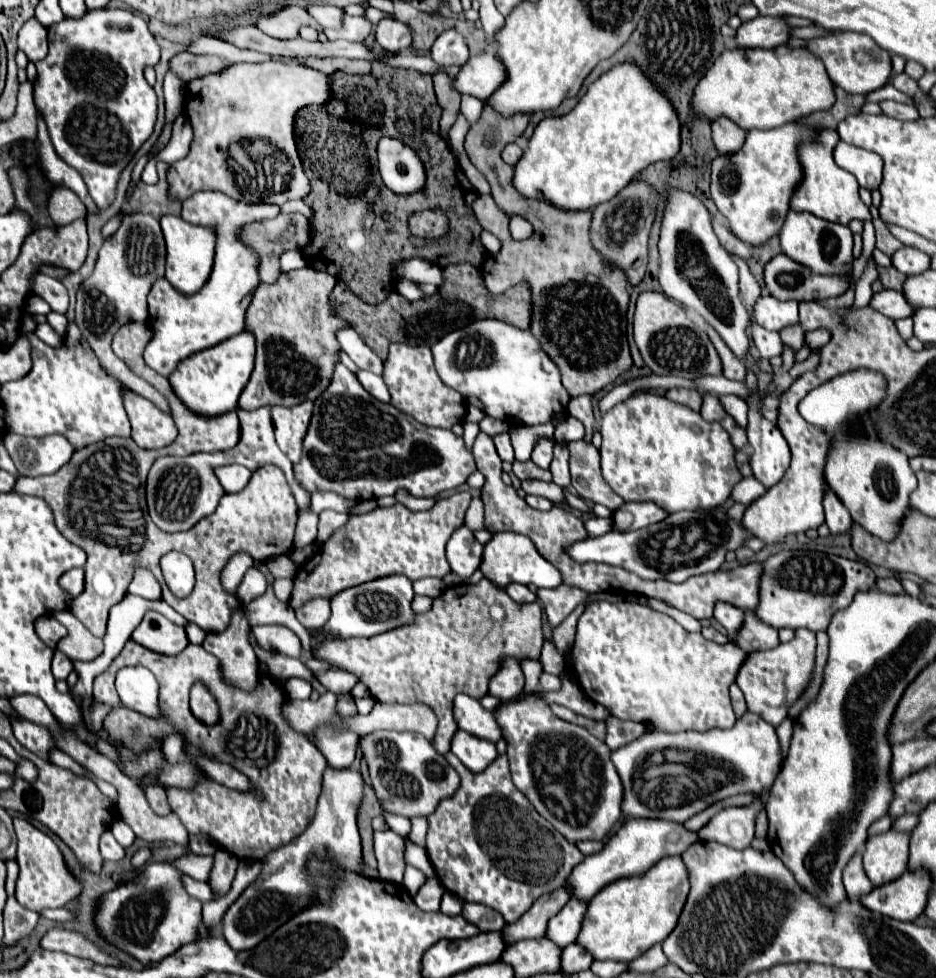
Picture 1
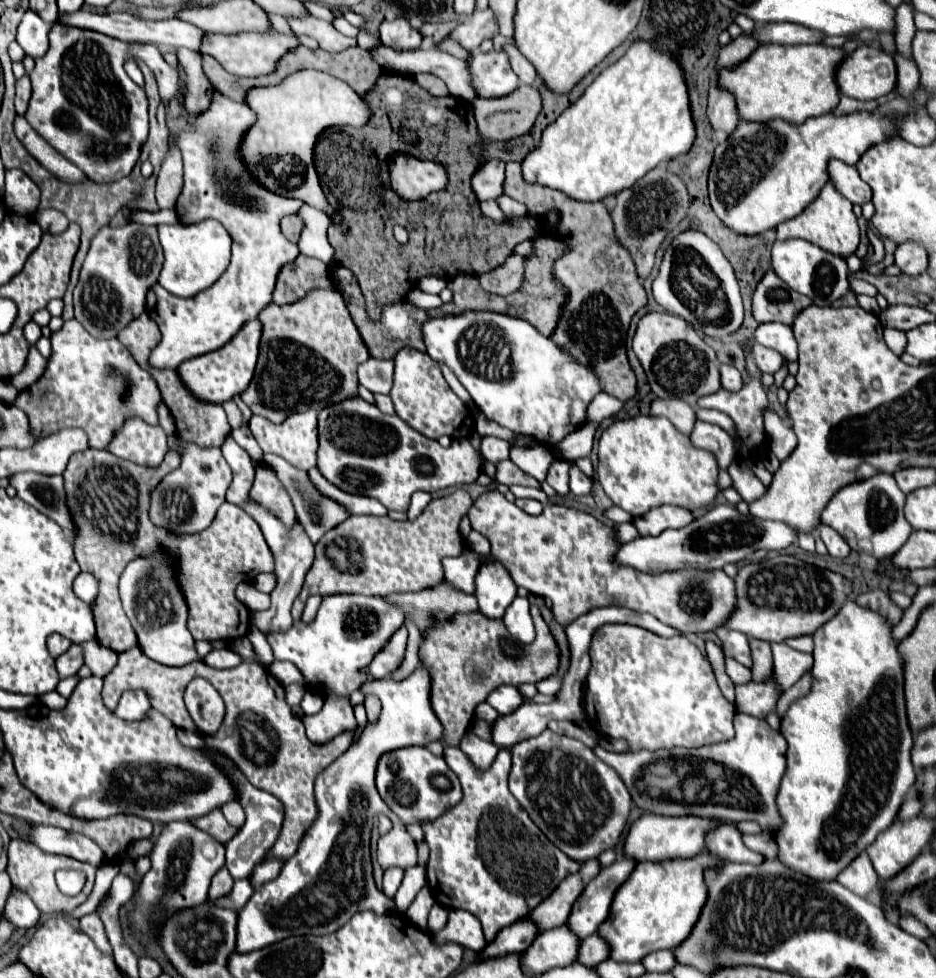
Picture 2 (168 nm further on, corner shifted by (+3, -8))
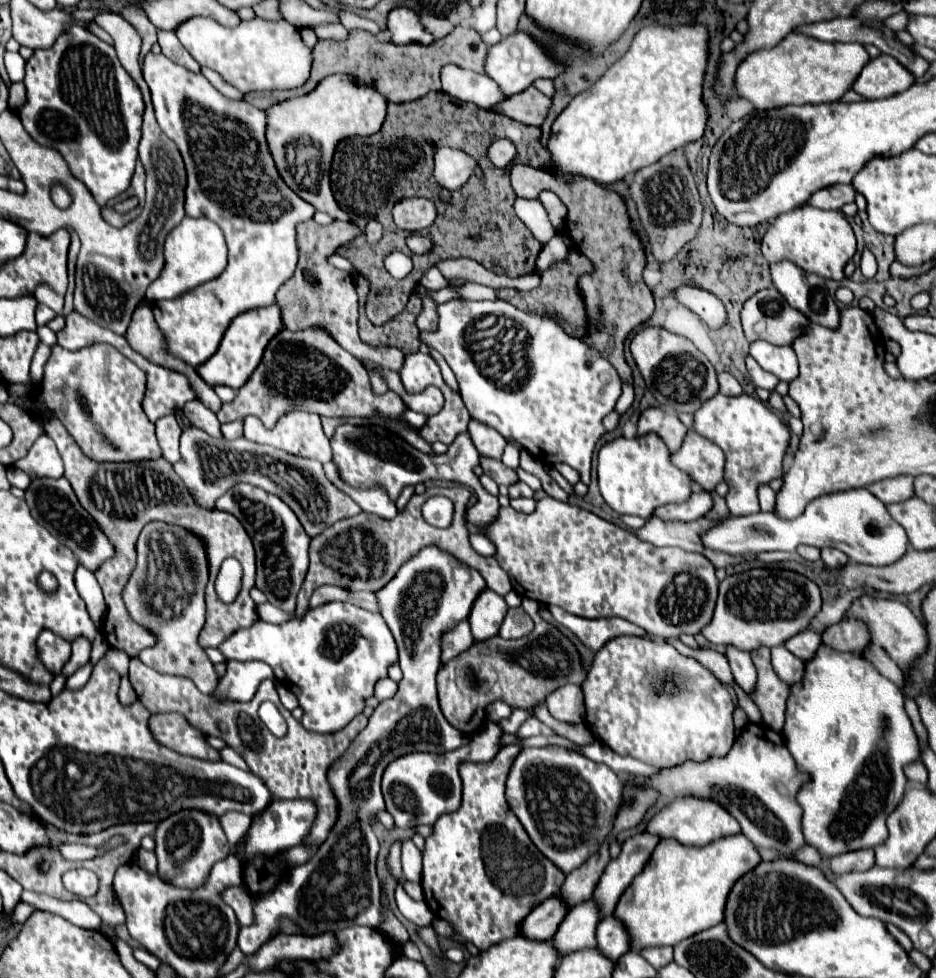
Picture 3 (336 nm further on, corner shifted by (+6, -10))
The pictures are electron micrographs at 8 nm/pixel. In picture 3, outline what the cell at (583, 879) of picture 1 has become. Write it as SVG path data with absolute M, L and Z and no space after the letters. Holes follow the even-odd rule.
M673 800L647 822L645 832L655 834L661 840L673 838L683 846L705 846L713 840L741 832L741 826L733 820L733 816L729 816L729 812L709 800Z

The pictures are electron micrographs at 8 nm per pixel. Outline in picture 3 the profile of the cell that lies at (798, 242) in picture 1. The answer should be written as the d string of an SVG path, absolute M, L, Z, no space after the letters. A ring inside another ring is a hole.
M781 260L771 264L771 278L775 288L789 302L789 306L797 308L817 324L837 328L839 310L825 286L823 276L803 272L791 260Z

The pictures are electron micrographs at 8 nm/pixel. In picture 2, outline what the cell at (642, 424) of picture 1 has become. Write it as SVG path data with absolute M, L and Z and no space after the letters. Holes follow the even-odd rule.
M634 416L618 420L600 436L598 480L606 496L632 516L646 514L650 508L662 504L688 510L708 506L718 494L716 478L718 466L714 456L694 448L688 436L680 434L668 418Z

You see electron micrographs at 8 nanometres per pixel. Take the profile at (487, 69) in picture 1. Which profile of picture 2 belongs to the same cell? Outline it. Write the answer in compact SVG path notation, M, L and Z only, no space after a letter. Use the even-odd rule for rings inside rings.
M504 50L474 52L474 62L470 64L474 86L482 98L500 98L514 92L520 84L518 76L510 68L508 54Z

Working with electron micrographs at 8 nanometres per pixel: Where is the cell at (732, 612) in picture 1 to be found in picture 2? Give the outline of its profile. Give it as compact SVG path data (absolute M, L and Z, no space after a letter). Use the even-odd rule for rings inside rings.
M720 626L716 630L718 638L722 640L722 650L726 656L734 658L736 662L740 662L746 668L752 668L752 656L750 656L750 646L748 646L748 638L740 632L734 632L726 626Z

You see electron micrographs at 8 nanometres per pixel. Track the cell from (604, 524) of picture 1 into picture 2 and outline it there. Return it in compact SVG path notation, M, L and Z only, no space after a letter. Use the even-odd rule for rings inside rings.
M618 524L616 536L618 536L618 542L624 544L624 542L632 542L632 538L638 538L640 534L638 534L636 526L632 526L632 524Z

